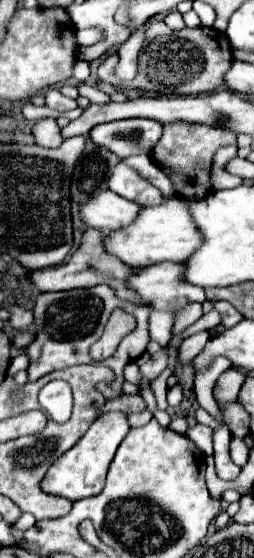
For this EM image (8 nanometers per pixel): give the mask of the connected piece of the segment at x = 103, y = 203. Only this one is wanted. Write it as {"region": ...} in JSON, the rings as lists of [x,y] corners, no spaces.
{"region":[[[111,190],[93,196],[79,208],[83,224],[99,230],[119,230],[123,226],[129,226],[131,222],[135,222],[139,210],[139,204],[121,198]]]}

